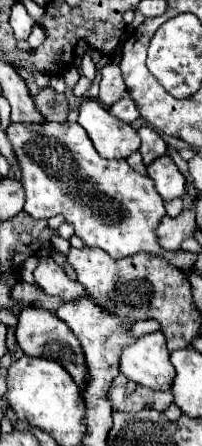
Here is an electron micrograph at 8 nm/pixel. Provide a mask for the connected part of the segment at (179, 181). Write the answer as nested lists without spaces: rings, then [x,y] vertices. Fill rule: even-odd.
[[[169,155],[155,159],[147,167],[147,175],[155,181],[157,193],[163,197],[163,201],[171,201],[175,197],[185,195],[185,177]]]

